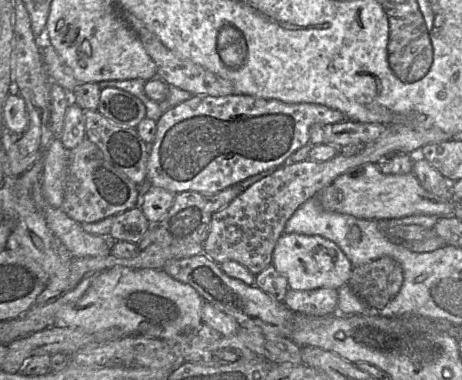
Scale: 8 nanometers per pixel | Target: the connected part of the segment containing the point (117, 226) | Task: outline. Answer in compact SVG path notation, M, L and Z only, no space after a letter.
M136 206L114 216L110 230L113 241L123 240L138 244L147 232L149 221Z

